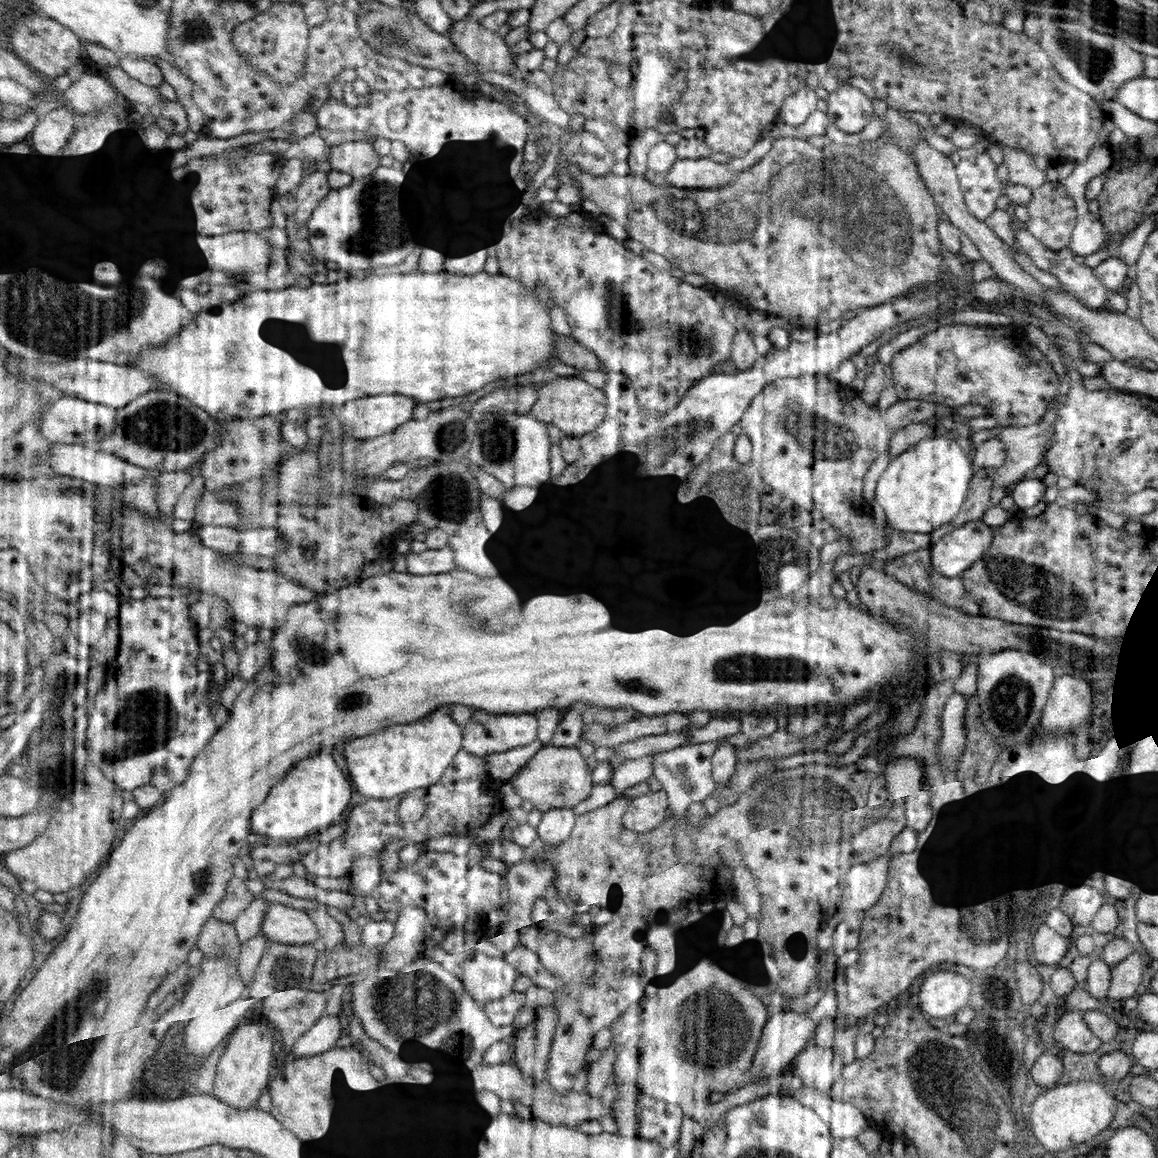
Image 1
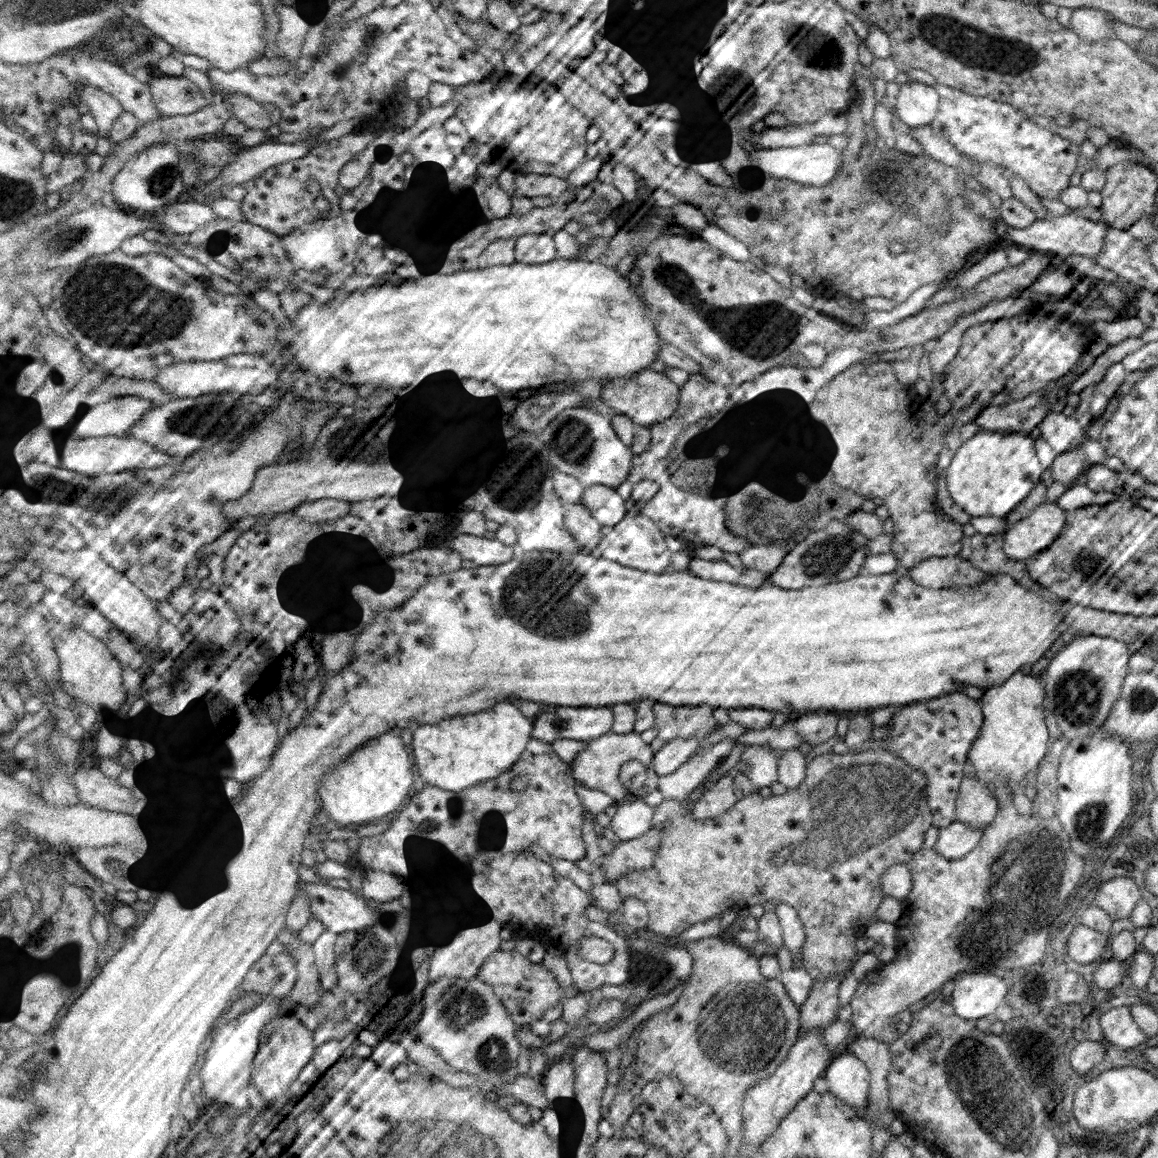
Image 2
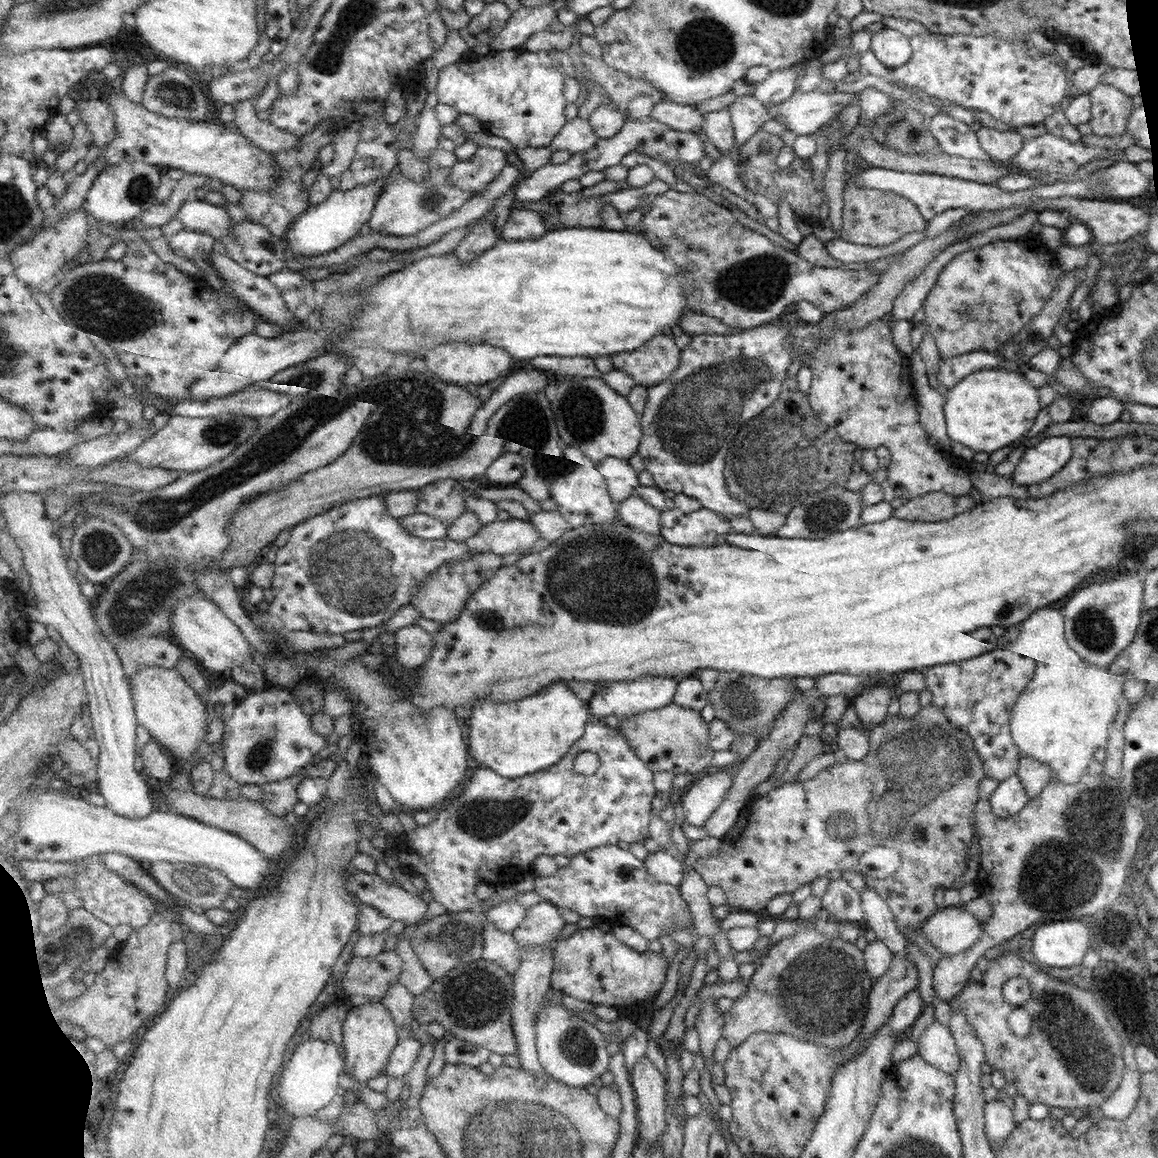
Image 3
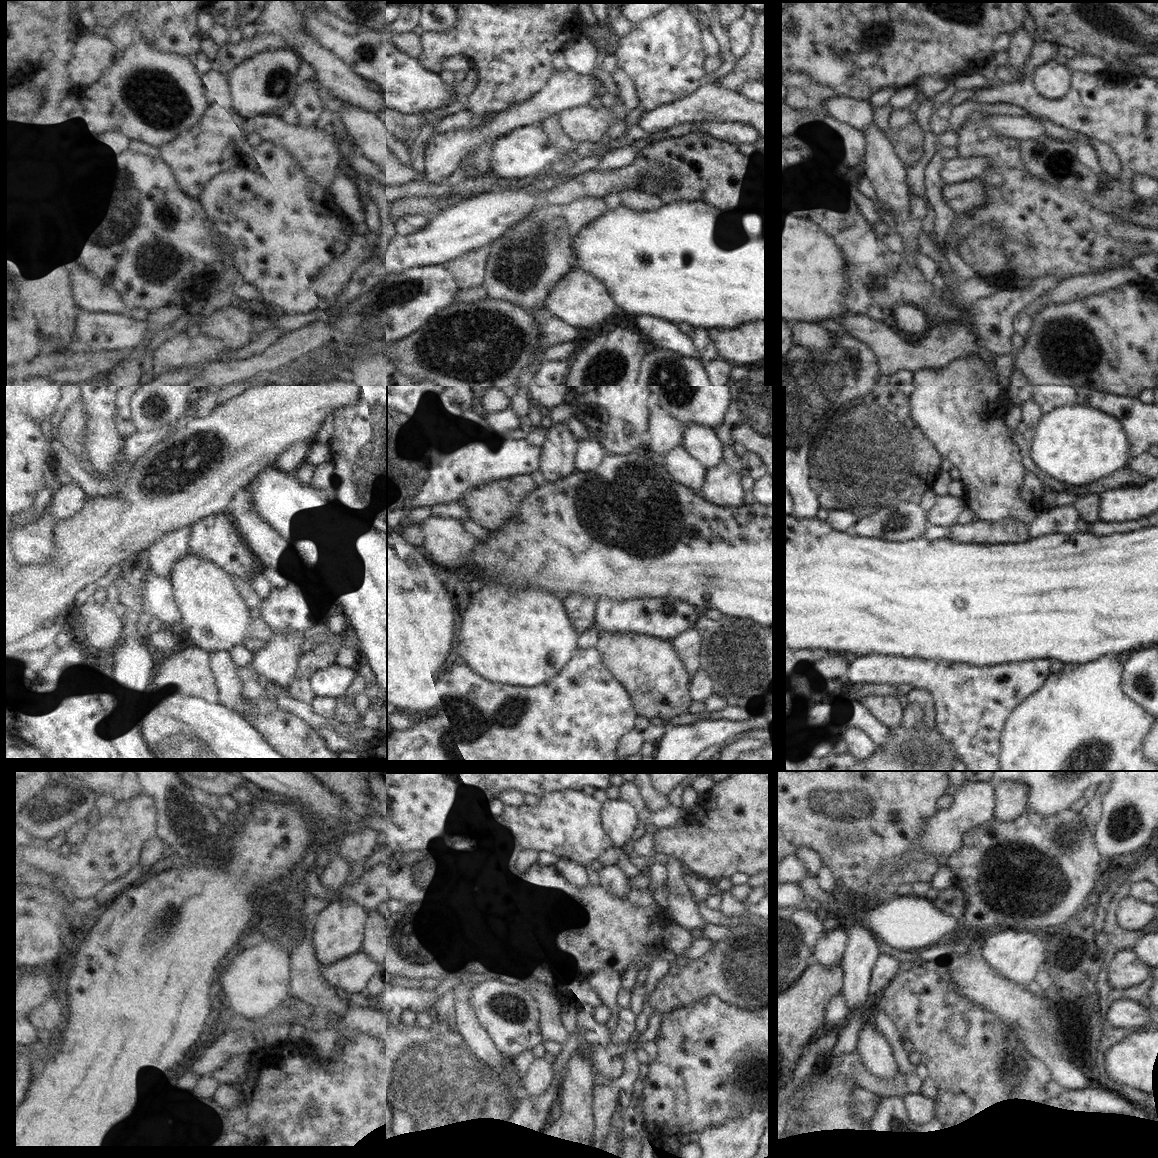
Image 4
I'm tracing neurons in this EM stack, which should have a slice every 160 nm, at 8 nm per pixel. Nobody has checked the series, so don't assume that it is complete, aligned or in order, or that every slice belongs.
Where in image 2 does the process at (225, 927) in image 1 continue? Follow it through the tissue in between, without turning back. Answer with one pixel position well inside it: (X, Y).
(307, 992)

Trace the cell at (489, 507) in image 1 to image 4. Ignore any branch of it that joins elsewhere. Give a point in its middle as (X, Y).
(686, 470)

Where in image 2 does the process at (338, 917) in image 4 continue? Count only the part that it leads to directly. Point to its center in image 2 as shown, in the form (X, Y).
(287, 1046)

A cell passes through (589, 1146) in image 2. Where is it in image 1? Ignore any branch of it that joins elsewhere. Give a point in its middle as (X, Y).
(605, 974)

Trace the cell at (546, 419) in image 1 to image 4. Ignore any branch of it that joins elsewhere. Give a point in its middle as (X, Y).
(749, 344)

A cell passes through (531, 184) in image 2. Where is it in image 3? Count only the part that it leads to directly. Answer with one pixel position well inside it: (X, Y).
(473, 174)

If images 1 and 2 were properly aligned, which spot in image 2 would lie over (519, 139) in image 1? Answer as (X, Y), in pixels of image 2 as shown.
(584, 128)

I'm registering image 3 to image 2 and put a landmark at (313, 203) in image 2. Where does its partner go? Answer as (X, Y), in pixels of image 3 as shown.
(295, 189)

